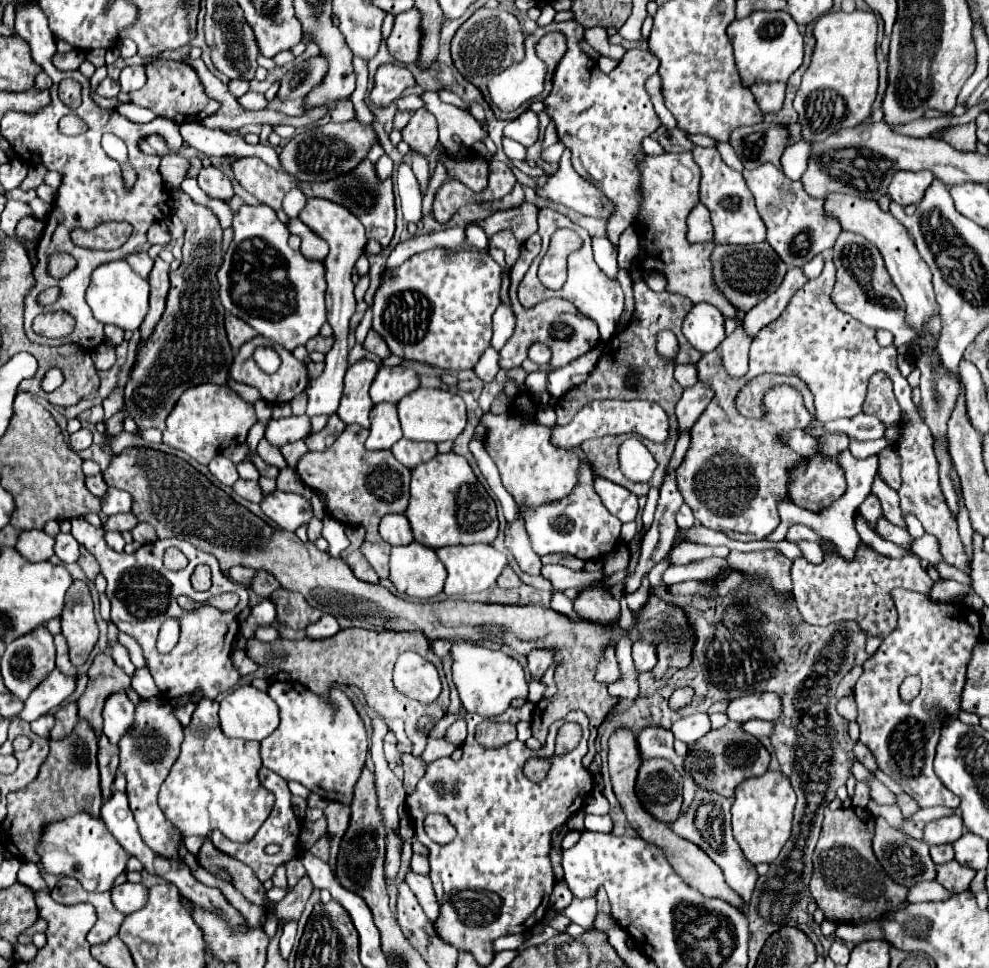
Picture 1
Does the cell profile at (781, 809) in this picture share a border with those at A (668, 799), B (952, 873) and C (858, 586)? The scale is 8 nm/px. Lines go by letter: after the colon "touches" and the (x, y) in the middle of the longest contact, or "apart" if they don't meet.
A: apart
B: apart
C: apart

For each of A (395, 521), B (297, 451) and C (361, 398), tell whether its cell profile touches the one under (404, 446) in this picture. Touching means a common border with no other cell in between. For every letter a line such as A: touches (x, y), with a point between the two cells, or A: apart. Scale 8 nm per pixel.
A: apart
B: apart
C: apart

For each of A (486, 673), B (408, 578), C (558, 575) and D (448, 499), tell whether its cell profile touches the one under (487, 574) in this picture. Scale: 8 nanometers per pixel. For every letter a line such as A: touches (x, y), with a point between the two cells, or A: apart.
A: apart
B: touches (444, 567)
C: apart
D: touches (463, 544)

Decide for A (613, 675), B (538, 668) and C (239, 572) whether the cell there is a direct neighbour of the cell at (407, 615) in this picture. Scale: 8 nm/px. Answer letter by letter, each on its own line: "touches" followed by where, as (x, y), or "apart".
A: touches (598, 662)
B: touches (544, 647)
C: touches (243, 565)

